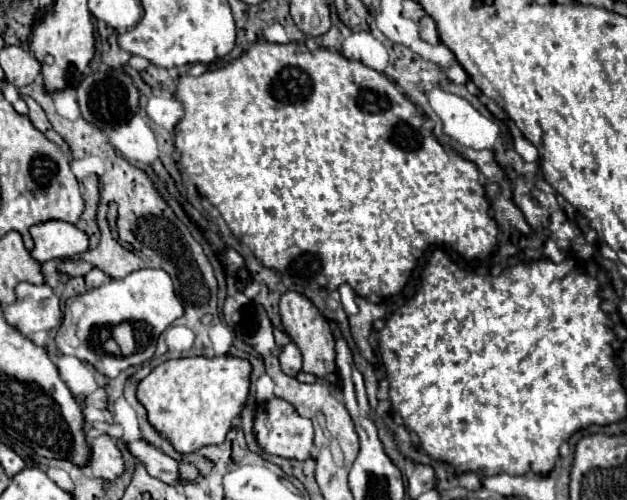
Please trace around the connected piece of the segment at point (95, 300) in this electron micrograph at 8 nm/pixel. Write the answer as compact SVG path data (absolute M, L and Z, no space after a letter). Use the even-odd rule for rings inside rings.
M140 269L124 279L114 279L98 289L86 291L84 295L70 297L66 301L64 321L56 333L56 345L62 355L74 355L96 367L106 377L116 377L130 365L140 365L152 359L160 333L184 315L184 307L176 299L172 279L162 269ZM128 321L136 329L136 351L128 357L116 357L102 349L104 341L110 339L112 327Z

